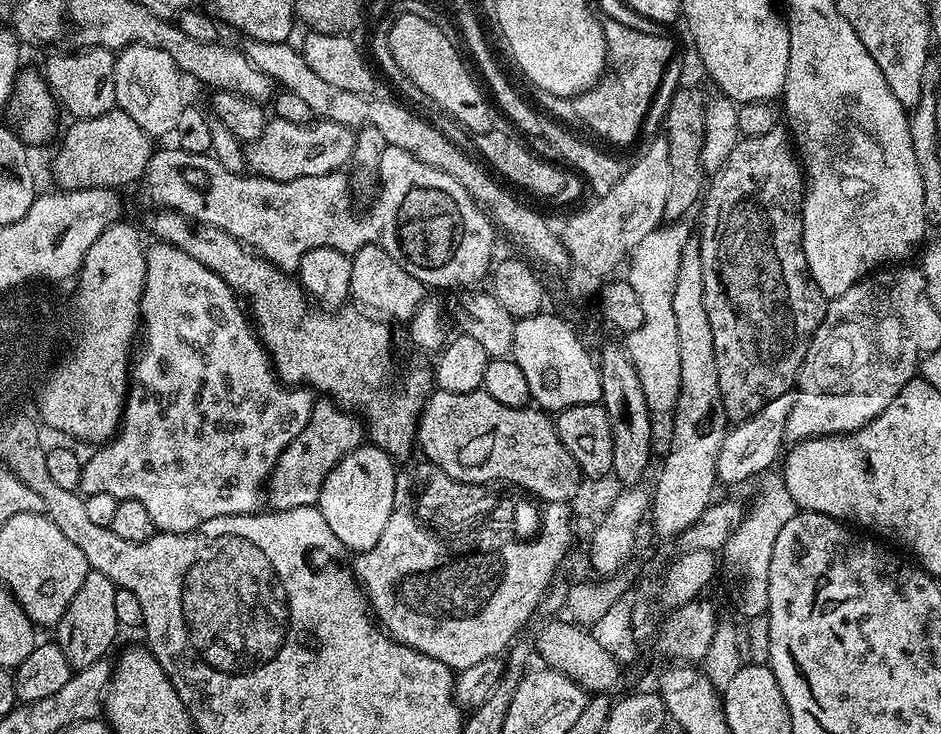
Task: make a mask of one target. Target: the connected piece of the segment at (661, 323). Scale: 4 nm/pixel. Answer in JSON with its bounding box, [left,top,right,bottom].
[622,222,690,413]

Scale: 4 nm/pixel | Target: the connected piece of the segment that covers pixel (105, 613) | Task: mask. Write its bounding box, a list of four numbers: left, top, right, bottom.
[54,570,121,670]

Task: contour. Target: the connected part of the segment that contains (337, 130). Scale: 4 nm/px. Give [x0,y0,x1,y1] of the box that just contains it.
[250,119,356,180]

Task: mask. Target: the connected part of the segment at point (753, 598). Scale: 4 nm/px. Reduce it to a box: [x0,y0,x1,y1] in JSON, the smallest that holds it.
[720,481,797,619]

